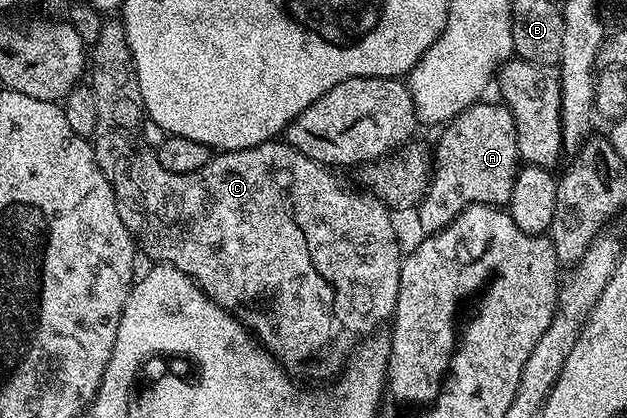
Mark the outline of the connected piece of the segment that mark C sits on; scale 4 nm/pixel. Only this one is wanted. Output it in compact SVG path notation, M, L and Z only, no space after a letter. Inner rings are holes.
M113 18L103 22L97 41L89 51L89 86L97 101L93 146L97 165L101 165L101 173L105 173L115 194L117 213L121 221L125 221L125 229L129 229L136 248L142 254L144 251L152 264L176 267L189 276L214 303L234 315L263 347L279 351L287 363L295 363L295 371L303 371L303 359L315 363L319 355L327 355L331 343L351 343L351 339L355 339L359 331L367 331L375 319L394 316L403 259L401 251L399 255L399 235L391 220L392 208L376 195L359 189L350 191L332 168L305 157L305 153L293 149L286 141L215 153L200 171L169 173L165 165L161 165L156 148L143 139L145 112L135 62L123 24ZM303 215L327 215L327 247L331 247L331 251L335 251L335 239L339 239L339 283L347 279L347 299L343 299L343 303L355 303L355 311L343 307L343 315L347 315L347 327L343 327L343 331L339 331L339 323L335 323L335 315L331 315L331 291L327 291L327 283L323 283L323 279L311 271L311 263L307 263L307 239L303 239L303 231L299 231L299 227L307 223Z

